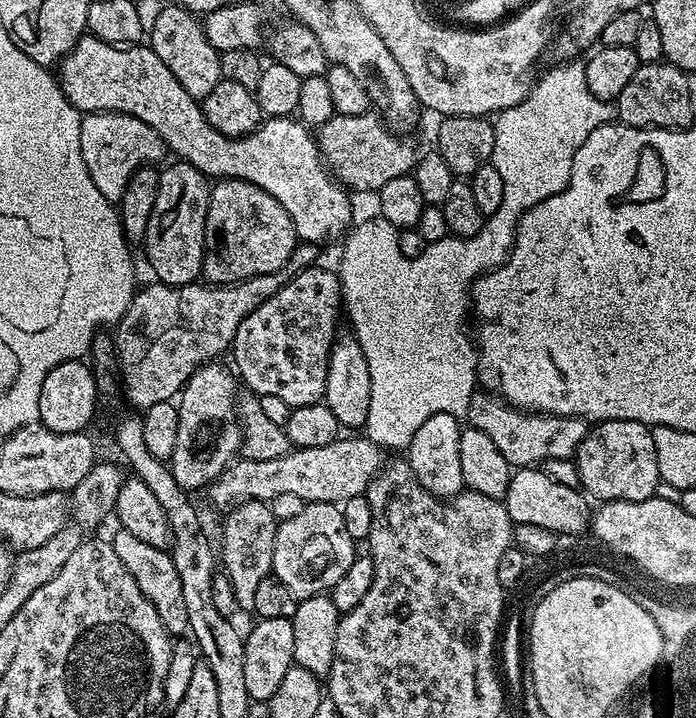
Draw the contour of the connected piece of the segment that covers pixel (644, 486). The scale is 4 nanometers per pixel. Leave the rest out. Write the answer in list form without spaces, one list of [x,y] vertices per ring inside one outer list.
[[[601,420],[593,423],[585,434],[584,440],[580,443],[580,449],[575,454],[576,470],[580,479],[579,487],[583,489],[589,497],[597,496],[597,501],[607,502],[609,500],[625,500],[626,502],[642,502],[643,500],[653,499],[657,495],[656,487],[661,487],[662,481],[658,474],[658,454],[654,454],[654,438],[652,428],[646,424],[639,424],[633,420]]]

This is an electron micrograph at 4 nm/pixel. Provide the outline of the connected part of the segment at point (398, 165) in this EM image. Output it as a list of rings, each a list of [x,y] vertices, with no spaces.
[[[368,112],[353,116],[331,116],[325,124],[315,129],[314,135],[329,172],[353,193],[379,193],[386,182],[409,175],[418,159],[418,152],[404,141],[407,139],[393,132],[379,115]]]

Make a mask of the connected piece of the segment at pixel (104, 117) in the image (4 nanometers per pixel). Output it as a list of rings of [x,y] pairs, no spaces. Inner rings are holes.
[[[90,112],[81,119],[80,141],[82,142],[82,158],[86,162],[86,170],[90,170],[90,178],[94,178],[94,186],[106,199],[118,202],[131,176],[145,165],[152,166],[166,156],[162,138],[142,118],[134,118],[121,112]]]

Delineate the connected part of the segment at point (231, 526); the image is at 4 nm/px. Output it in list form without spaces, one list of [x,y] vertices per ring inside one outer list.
[[[246,500],[237,504],[227,513],[224,520],[224,537],[220,544],[224,547],[218,556],[223,575],[230,578],[234,586],[234,598],[241,609],[251,610],[254,606],[254,593],[258,582],[268,576],[272,570],[274,538],[276,537],[277,519],[269,505],[263,500]]]

